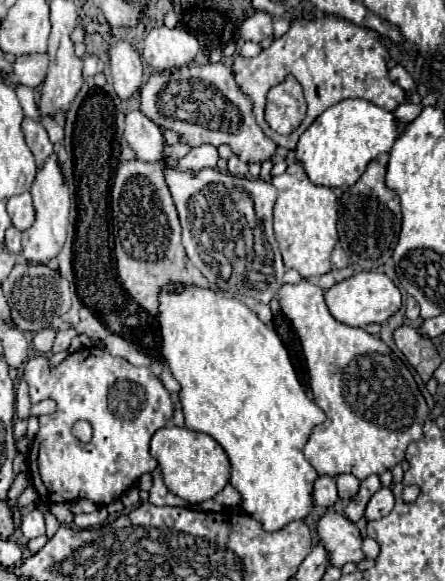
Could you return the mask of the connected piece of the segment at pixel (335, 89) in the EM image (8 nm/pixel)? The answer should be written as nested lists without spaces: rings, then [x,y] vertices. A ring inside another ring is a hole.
[[[322,17],[322,19],[292,19],[290,29],[280,39],[274,39],[274,43],[264,49],[260,55],[252,59],[236,57],[234,59],[234,79],[240,91],[252,99],[256,123],[260,129],[280,147],[294,149],[298,143],[298,137],[306,131],[306,127],[328,107],[336,105],[342,99],[348,97],[360,97],[366,101],[372,101],[374,105],[394,111],[398,105],[406,101],[406,91],[398,87],[388,77],[388,49],[378,39],[376,31],[370,31],[366,27],[358,27],[346,19],[340,17]],[[288,73],[292,73],[304,87],[304,97],[308,103],[308,113],[300,127],[292,131],[290,135],[280,135],[268,127],[264,121],[264,107],[266,107],[266,93],[272,85],[280,83]]]

